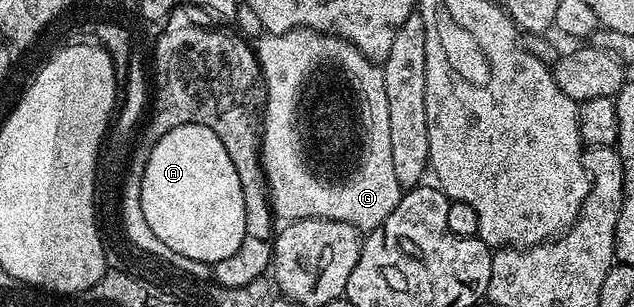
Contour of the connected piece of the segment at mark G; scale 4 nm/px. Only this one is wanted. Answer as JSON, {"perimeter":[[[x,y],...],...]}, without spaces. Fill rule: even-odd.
{"perimeter":[[[296,28],[293,32],[283,32],[282,34],[278,34],[277,36],[274,36],[271,34],[261,35],[259,37],[259,39],[257,39],[255,41],[254,51],[256,53],[256,61],[259,62],[259,64],[260,64],[260,72],[264,76],[264,89],[266,90],[266,102],[264,103],[264,119],[262,121],[262,131],[260,133],[260,161],[262,162],[262,166],[264,167],[264,176],[265,176],[265,178],[267,180],[267,184],[268,184],[268,199],[271,200],[271,209],[274,213],[275,219],[280,222],[305,220],[306,218],[322,218],[323,220],[337,220],[338,222],[346,222],[347,224],[353,224],[353,226],[355,228],[360,229],[361,233],[364,233],[364,234],[371,232],[373,228],[381,227],[381,225],[383,225],[384,219],[386,217],[388,217],[391,214],[391,212],[394,210],[394,206],[398,206],[398,202],[400,201],[400,197],[402,195],[402,189],[401,189],[400,183],[398,182],[398,178],[394,174],[394,165],[392,162],[393,152],[390,150],[390,102],[388,99],[386,99],[386,82],[384,81],[383,67],[377,66],[375,63],[373,63],[373,61],[366,59],[366,57],[364,57],[364,55],[360,51],[358,51],[358,49],[355,48],[355,46],[353,46],[353,44],[350,43],[349,40],[344,40],[340,36],[329,36],[327,32],[315,32],[314,30],[310,30],[309,28]],[[322,59],[324,59],[325,61],[335,61],[337,63],[341,63],[341,62],[345,63],[345,67],[349,68],[349,73],[353,74],[354,77],[356,77],[355,78],[356,87],[358,87],[358,90],[361,91],[361,95],[362,95],[361,103],[363,103],[363,106],[364,106],[365,132],[367,133],[368,140],[367,140],[367,152],[365,152],[365,157],[364,157],[363,171],[359,172],[359,175],[355,176],[355,179],[351,179],[350,182],[342,182],[340,184],[337,182],[333,182],[331,179],[325,178],[323,175],[320,175],[315,172],[311,172],[310,170],[305,169],[304,163],[301,163],[300,147],[298,147],[298,145],[297,145],[296,131],[293,131],[293,108],[295,108],[295,106],[296,106],[296,101],[298,101],[299,98],[303,97],[303,95],[304,95],[304,78],[306,76],[308,76],[309,69],[312,69],[313,65],[316,65],[316,63],[319,63],[320,60],[322,60]]]}

